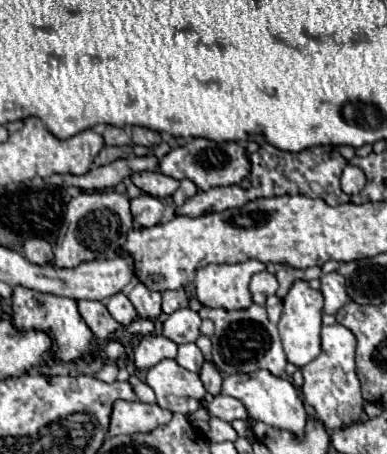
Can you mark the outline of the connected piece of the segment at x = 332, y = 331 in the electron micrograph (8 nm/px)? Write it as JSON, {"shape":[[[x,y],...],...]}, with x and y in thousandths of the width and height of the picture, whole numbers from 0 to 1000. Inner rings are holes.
{"shape":[[[866,711],[840,716],[829,725],[829,778],[819,791],[793,800],[783,822],[783,852],[778,870],[788,888],[814,905],[814,919],[845,941],[845,945],[881,945],[933,923],[938,910],[938,874],[933,874],[933,848],[917,822],[917,738]]]}

